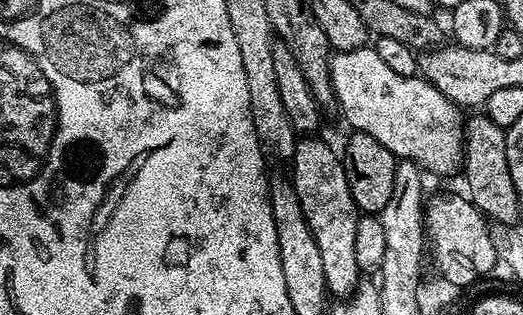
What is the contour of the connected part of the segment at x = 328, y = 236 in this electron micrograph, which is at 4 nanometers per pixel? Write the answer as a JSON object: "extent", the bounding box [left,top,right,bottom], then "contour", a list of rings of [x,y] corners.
{"extent":[291,137,362,297],"contour":[[[317,137],[297,139],[297,148],[293,150],[291,160],[291,182],[299,197],[303,217],[307,217],[307,225],[315,237],[315,245],[319,245],[326,292],[330,296],[348,297],[357,290],[362,278],[359,265],[355,262],[355,225],[359,212],[351,197],[345,165],[338,152],[336,155],[323,140],[313,138]]]}

